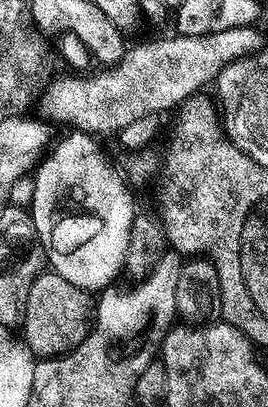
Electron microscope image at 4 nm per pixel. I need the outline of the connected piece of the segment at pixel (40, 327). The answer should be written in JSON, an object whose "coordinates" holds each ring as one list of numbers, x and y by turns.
{"coordinates":[[43,271,37,276,28,294,23,324,24,341,36,358,69,354,86,339,92,324,93,301,84,288,54,271]]}

